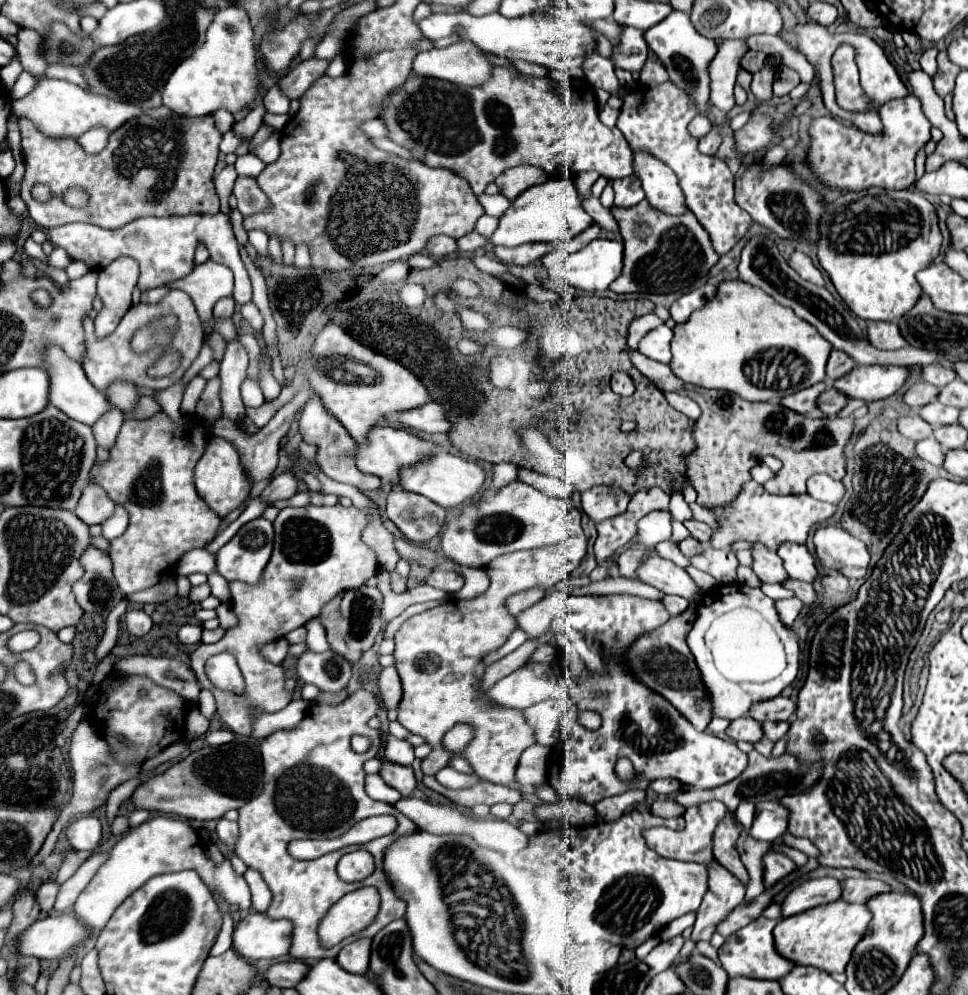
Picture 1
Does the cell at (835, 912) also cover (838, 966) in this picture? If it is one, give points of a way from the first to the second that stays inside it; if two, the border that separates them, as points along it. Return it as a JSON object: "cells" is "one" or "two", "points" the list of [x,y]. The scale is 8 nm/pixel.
{"cells":"one","points":[[837,965]]}

